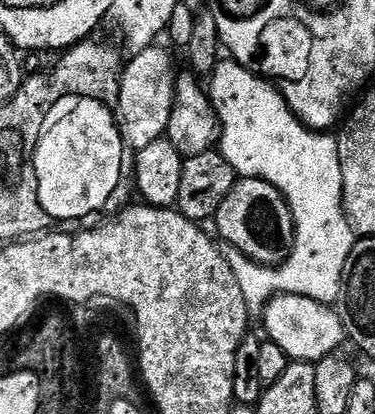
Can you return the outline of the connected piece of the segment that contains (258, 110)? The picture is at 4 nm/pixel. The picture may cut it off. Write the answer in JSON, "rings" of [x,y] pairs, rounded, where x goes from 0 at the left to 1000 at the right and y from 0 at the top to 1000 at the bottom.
{"rings":[[[584,150],[571,179],[557,184],[555,200],[560,200],[560,210],[555,205],[560,249],[581,278],[581,304],[589,307],[587,362],[608,399],[619,399],[627,425],[715,437],[757,473],[784,527],[784,599],[768,623],[728,650],[672,633],[653,638],[656,657],[648,652],[640,671],[659,734],[699,737],[723,717],[744,713],[808,713],[811,720],[837,722],[848,732],[888,734],[901,720],[928,611],[939,611],[949,585],[944,546],[923,527],[909,478],[867,481],[859,473],[880,452],[877,437],[867,432],[880,403],[859,374],[899,377],[899,333],[880,321],[829,316],[795,290],[781,263],[763,251],[752,222],[723,193],[677,179],[659,162],[643,162],[637,152]]]}

